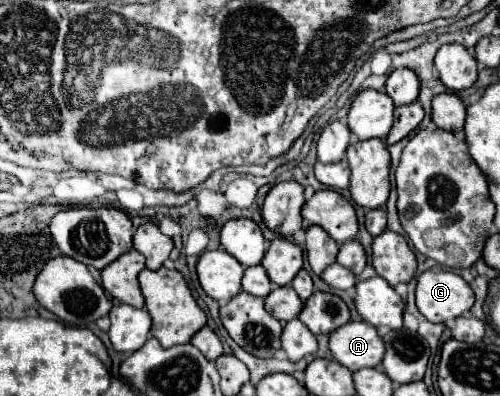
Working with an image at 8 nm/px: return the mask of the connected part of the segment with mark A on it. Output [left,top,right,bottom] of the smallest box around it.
[329,321,385,371]

